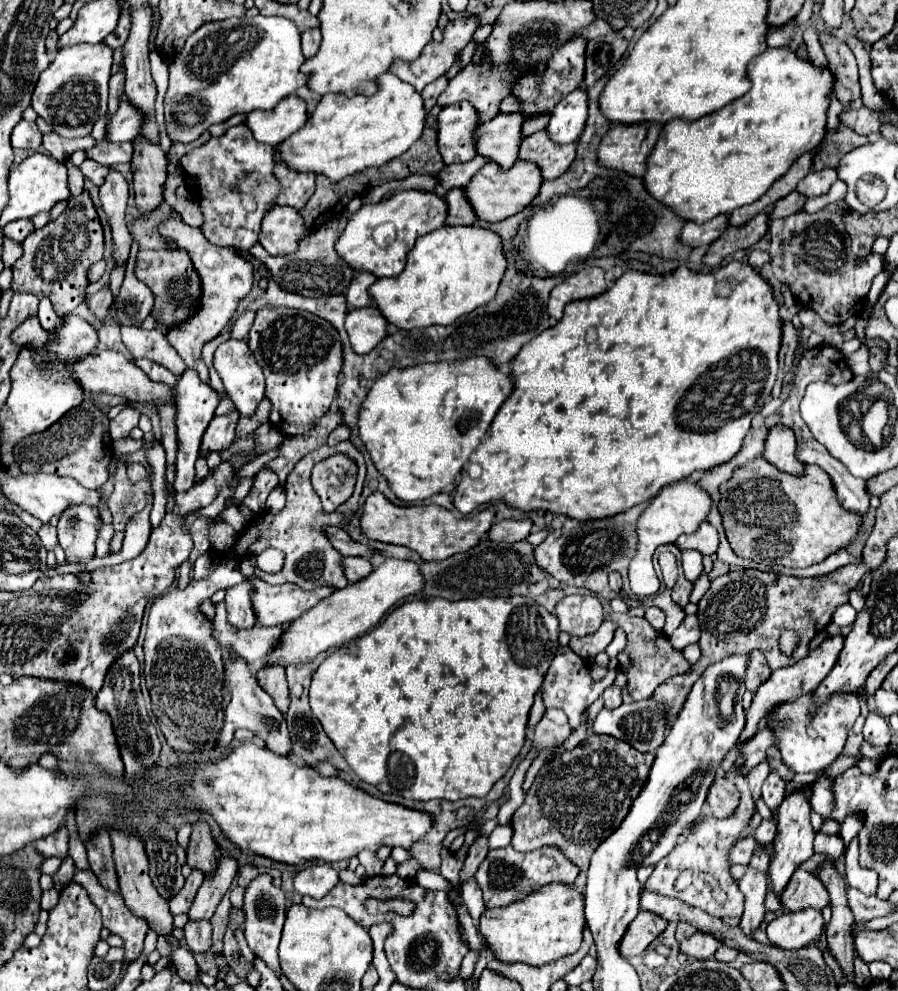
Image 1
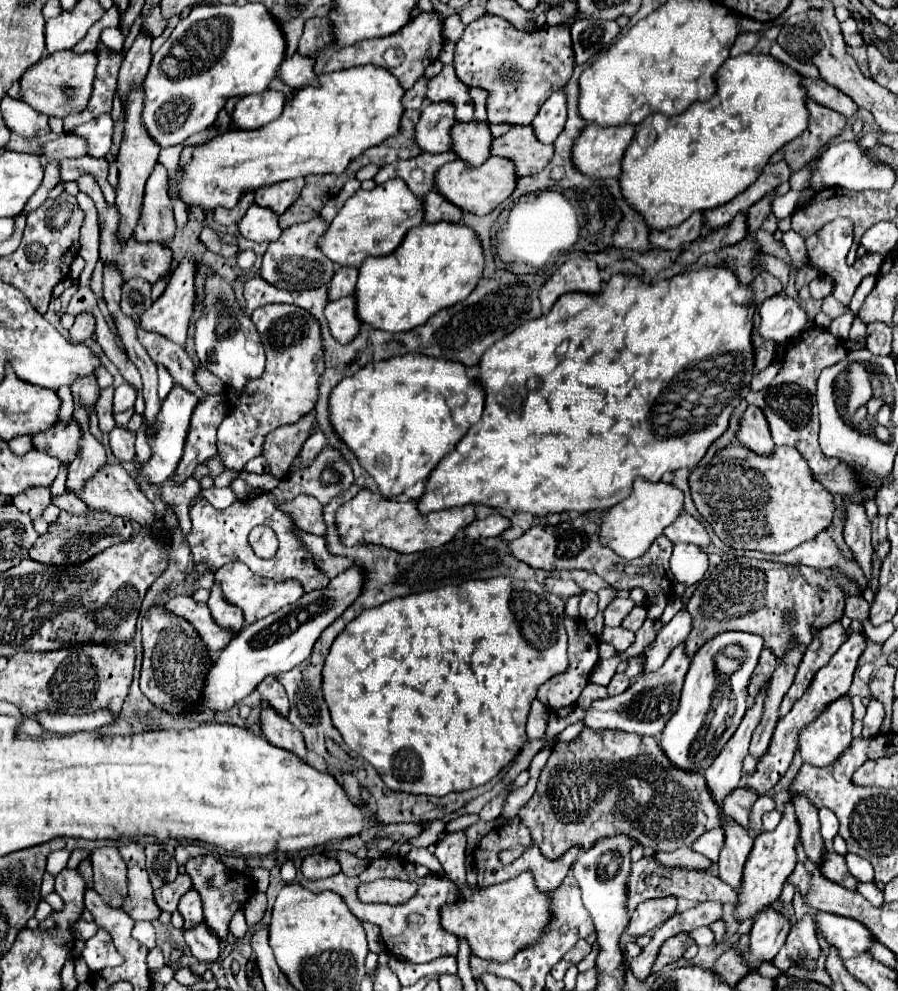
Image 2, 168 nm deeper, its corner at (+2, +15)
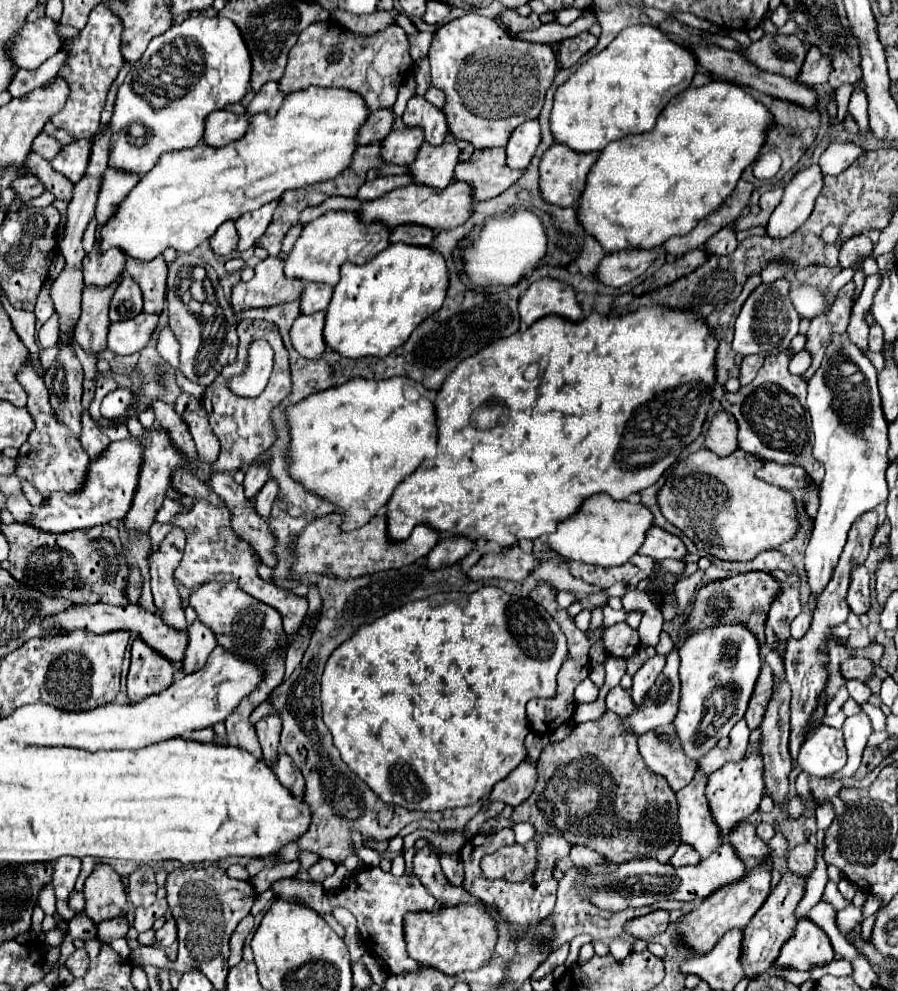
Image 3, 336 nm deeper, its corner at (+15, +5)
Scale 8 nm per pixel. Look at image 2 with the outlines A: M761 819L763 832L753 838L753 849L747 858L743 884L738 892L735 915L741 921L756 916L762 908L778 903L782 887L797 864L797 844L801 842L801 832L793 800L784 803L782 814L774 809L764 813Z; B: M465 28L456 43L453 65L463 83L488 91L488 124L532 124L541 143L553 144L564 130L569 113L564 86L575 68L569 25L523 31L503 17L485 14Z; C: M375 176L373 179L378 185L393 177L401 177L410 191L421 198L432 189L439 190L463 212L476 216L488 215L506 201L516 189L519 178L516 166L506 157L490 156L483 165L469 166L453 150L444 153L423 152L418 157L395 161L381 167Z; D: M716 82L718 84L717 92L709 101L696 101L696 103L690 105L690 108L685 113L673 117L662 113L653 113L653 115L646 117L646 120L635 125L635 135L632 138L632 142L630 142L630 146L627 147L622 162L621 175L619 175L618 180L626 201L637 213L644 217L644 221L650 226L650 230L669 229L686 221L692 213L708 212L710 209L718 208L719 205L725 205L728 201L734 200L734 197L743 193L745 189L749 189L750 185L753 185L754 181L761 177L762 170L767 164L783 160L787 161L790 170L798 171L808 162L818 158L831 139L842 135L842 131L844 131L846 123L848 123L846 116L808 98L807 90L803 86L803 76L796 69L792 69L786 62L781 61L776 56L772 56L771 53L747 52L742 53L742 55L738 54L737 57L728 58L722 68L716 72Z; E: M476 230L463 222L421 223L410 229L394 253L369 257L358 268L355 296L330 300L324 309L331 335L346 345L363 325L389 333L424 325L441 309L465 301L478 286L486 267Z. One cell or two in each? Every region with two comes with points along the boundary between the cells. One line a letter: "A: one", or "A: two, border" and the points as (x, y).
A: two, border (781, 814), (781, 818), (774, 828), (763, 831)
B: two, border (563, 88), (556, 89), (545, 99), (531, 123)
C: two, border (458, 159), (446, 162), (437, 171), (435, 188)
D: two, border (807, 97), (805, 107), (809, 117), (806, 127), (784, 144), (769, 163)
E: two, border (355, 295), (357, 318), (363, 324)

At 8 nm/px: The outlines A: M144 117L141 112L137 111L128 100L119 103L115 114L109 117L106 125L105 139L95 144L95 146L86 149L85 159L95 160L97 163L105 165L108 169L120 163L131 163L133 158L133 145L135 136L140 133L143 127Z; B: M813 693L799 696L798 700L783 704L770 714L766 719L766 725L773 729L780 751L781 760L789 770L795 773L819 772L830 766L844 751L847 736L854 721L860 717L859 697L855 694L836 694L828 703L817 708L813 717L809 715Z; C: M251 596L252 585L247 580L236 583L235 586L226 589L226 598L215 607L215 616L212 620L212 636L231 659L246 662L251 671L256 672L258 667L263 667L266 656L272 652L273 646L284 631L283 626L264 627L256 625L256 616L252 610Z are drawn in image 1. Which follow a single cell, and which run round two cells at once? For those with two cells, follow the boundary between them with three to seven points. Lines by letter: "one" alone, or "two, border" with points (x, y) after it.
A: two, border (105, 139), (111, 142), (133, 142)
B: one
C: two, border (224, 601), (226, 619), (233, 626), (242, 629), (255, 625)

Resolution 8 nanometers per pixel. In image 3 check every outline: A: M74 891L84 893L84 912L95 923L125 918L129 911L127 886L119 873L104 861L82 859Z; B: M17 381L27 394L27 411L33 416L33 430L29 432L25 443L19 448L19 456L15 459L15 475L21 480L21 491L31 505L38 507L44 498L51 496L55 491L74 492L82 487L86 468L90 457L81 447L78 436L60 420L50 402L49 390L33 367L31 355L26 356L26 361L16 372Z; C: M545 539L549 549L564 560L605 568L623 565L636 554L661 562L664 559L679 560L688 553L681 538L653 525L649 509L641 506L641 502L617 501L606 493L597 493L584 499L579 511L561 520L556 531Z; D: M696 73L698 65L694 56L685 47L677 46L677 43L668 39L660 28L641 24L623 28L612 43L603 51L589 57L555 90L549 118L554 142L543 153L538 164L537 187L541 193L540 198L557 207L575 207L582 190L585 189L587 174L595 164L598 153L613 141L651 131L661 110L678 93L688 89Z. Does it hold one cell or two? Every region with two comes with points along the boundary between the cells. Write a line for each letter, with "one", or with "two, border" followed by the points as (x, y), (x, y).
A: two, border (104, 863), (98, 864), (92, 870), (84, 882), (82, 891)
B: two, border (21, 481), (28, 480), (43, 498)
C: two, border (652, 524), (644, 534), (644, 539), (637, 551), (638, 553)
D: two, border (553, 142), (566, 145), (578, 153), (597, 153)

